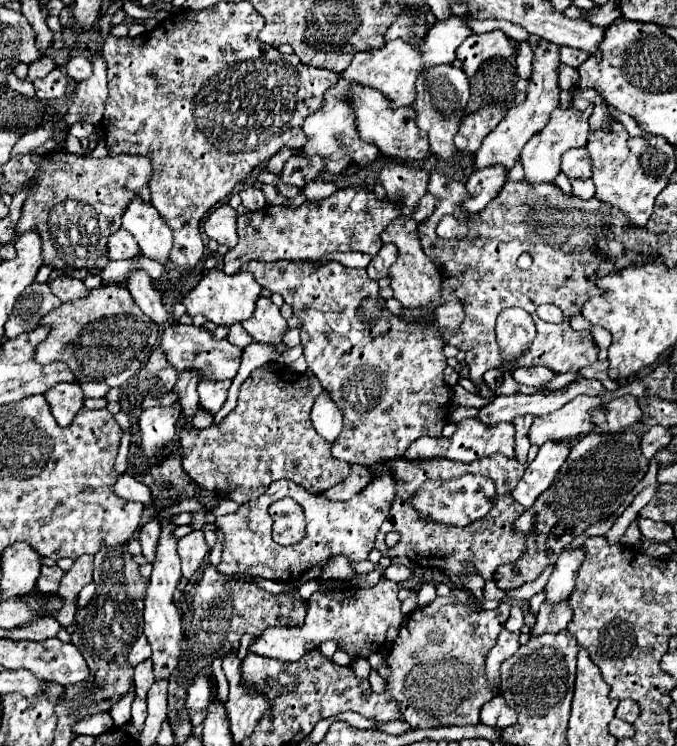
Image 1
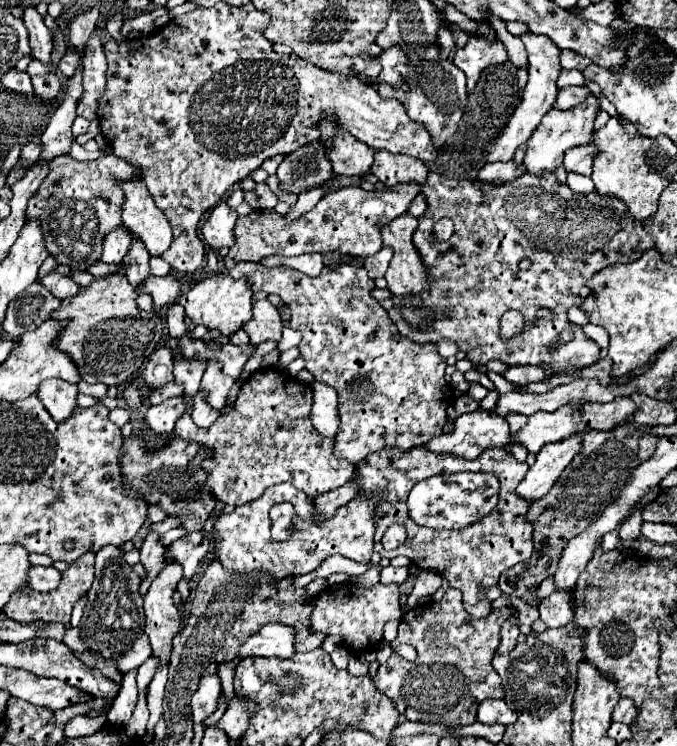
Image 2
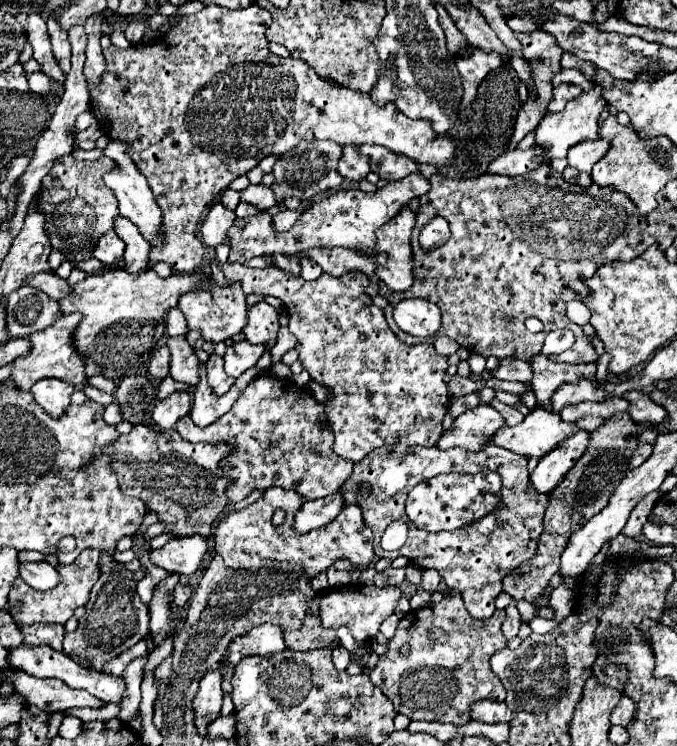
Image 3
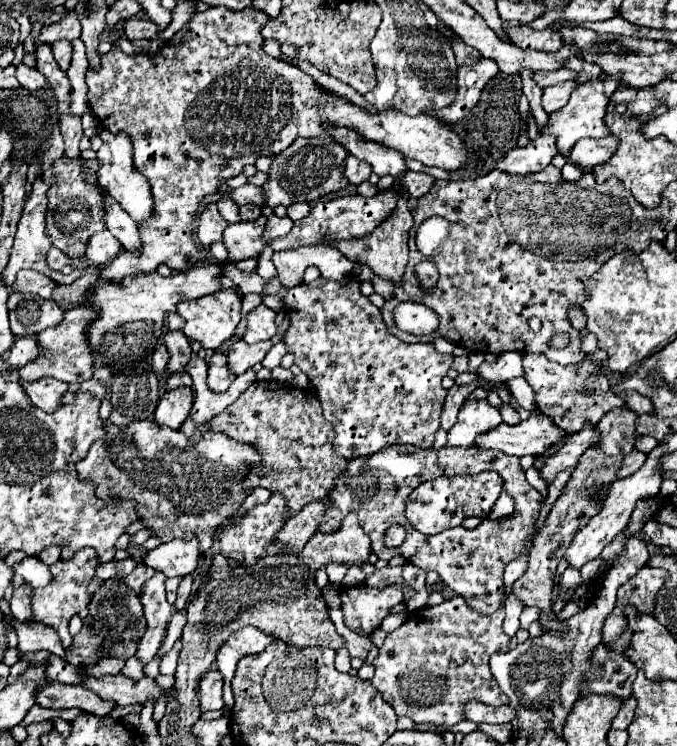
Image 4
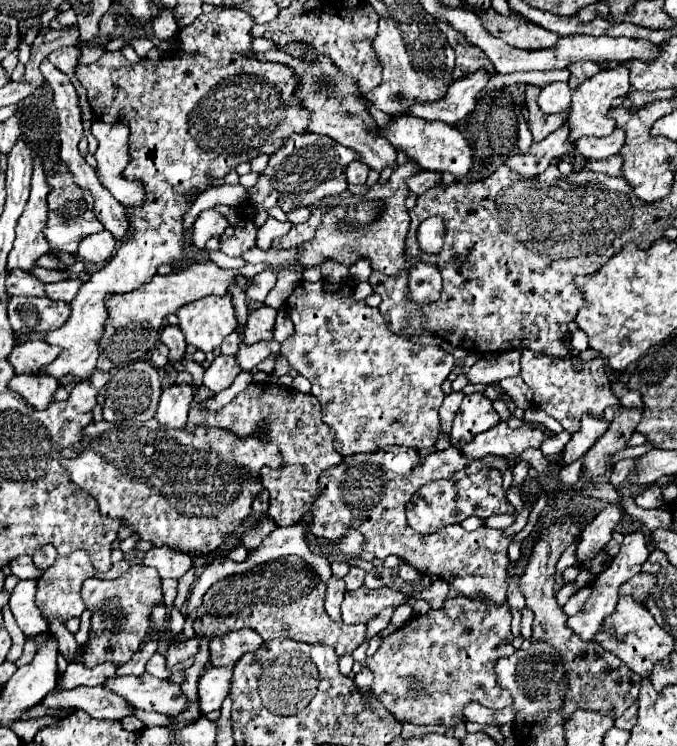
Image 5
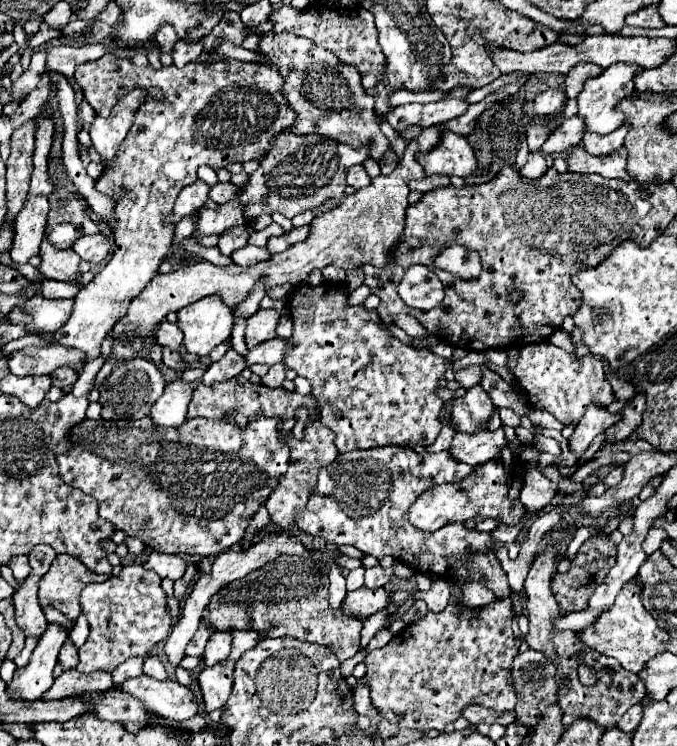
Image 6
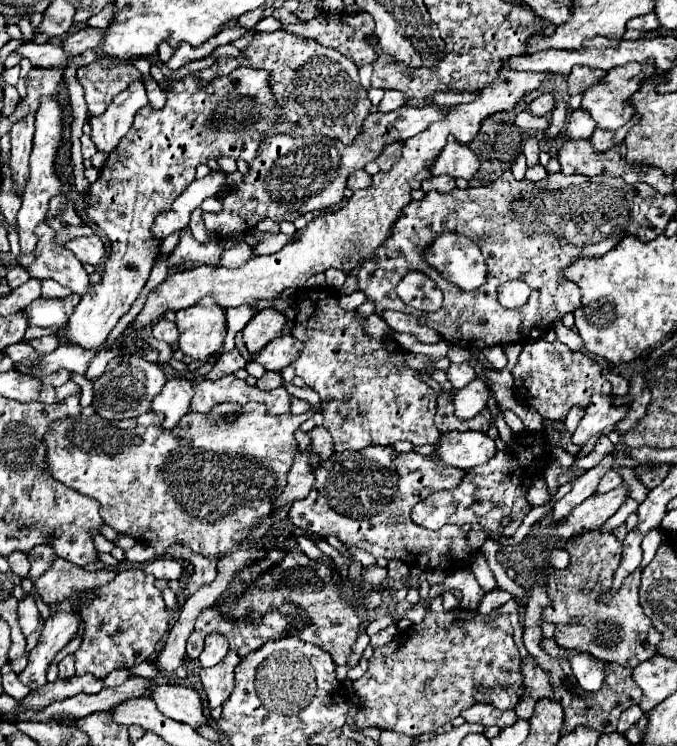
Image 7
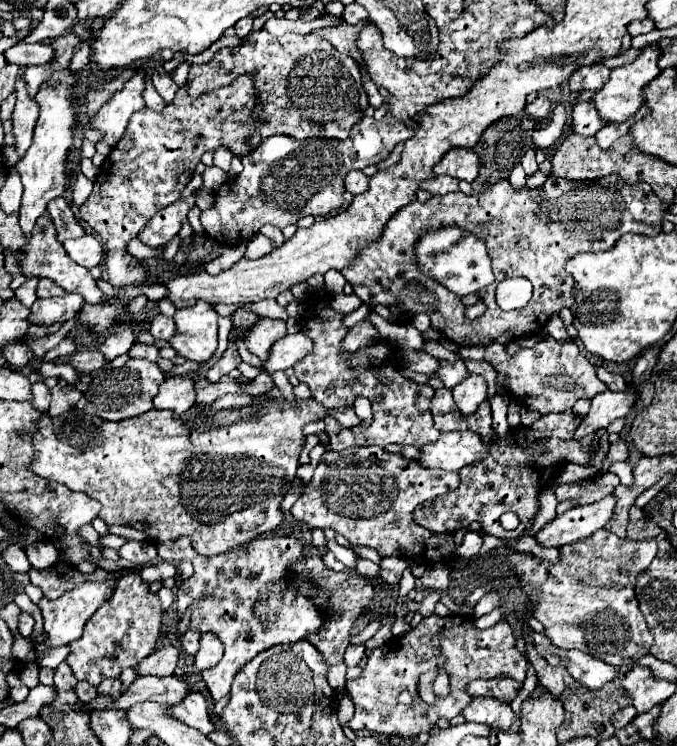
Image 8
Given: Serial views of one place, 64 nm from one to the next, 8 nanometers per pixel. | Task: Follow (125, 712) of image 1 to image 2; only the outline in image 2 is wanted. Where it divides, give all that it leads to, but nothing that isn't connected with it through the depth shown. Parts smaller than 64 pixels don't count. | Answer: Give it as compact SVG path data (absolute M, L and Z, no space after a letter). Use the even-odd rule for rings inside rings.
M136 668L126 672L124 674L124 680L122 680L122 690L120 690L120 696L114 700L114 706L112 710L108 712L108 722L110 724L120 724L120 726L126 726L130 716L132 716L132 710L138 702L138 686L136 686Z

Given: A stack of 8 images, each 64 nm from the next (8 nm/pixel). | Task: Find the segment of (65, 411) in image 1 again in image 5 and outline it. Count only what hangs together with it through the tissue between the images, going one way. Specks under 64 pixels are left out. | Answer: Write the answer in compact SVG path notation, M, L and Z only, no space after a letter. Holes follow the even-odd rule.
M22 374L8 382L8 388L18 392L32 408L46 408L52 402L52 394L58 386L58 380L48 374Z

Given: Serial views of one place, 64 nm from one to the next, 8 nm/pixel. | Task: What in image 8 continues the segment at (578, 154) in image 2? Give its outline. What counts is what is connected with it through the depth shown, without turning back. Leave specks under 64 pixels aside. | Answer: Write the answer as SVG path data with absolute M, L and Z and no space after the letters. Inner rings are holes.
M642 106L630 120L626 120L626 122L620 122L620 124L606 124L600 132L596 132L596 140L598 140L598 146L600 148L610 148L612 146L612 142L614 140L618 140L620 136L624 136L628 130L630 130L630 126L638 120L638 118L642 118L642 116L646 116L650 112L650 108L648 106Z

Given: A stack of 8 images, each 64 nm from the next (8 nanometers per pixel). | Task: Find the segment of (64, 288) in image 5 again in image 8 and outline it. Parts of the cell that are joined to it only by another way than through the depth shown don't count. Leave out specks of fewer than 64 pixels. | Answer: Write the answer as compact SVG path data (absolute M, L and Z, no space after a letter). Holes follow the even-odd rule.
M40 280L38 288L36 288L36 296L38 298L50 298L50 296L64 296L64 288L60 288L54 280Z

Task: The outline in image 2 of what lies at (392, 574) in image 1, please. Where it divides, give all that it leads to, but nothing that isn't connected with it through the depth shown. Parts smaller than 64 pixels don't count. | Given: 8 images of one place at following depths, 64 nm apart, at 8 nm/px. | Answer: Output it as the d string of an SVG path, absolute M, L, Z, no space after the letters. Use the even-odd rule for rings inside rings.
M386 566L380 570L380 582L382 584L402 584L408 578L408 570L406 568L394 568L394 566Z

